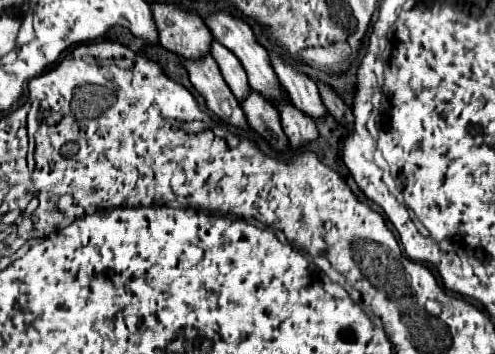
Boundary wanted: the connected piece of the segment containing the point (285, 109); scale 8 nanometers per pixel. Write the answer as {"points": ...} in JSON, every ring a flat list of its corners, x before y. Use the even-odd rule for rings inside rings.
{"points":[[281,97,275,101,275,107,281,115,281,127,285,135,289,137,291,147,303,147,305,143,317,139,317,127,315,121,299,111,289,97]]}

